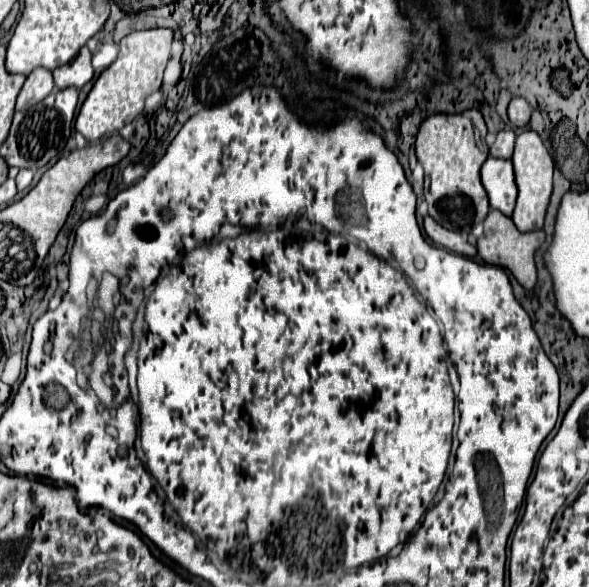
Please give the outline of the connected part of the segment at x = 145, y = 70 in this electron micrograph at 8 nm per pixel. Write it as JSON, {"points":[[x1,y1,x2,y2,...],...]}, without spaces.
{"points":[[170,28,130,32,128,36,122,38,118,58,98,76,76,116,76,130,86,140,98,140,102,134,124,128,144,110,146,96,162,86,162,72,170,58,172,38,174,32]]}

